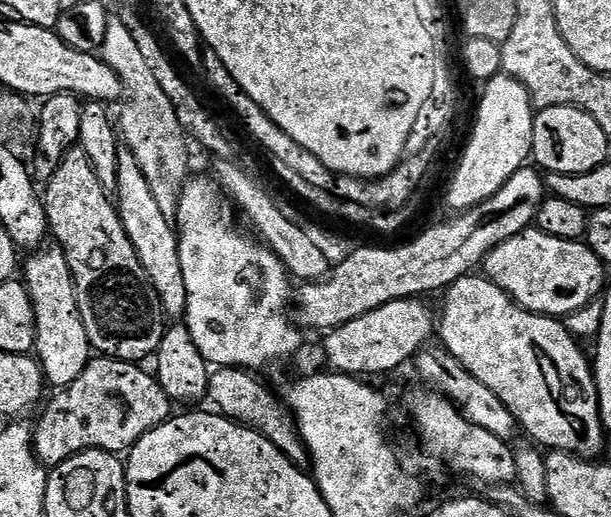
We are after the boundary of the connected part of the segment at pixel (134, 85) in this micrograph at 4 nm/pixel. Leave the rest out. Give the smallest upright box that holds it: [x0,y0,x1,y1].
[99,19,191,222]

